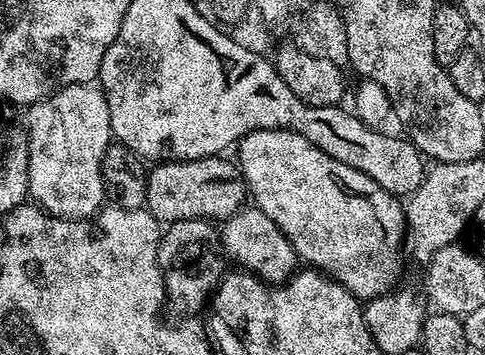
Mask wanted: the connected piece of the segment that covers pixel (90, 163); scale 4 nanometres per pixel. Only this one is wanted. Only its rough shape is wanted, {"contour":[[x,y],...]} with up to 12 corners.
{"contour":[[100,86],[28,104],[28,198],[87,219],[106,202]]}

